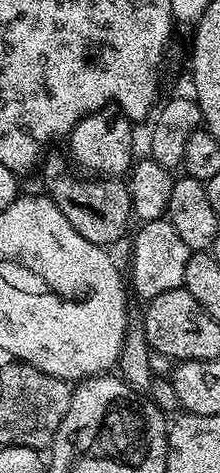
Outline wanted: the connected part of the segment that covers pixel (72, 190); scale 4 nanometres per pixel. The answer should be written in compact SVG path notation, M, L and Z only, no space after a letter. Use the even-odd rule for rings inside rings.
M50 155L41 163L49 197L57 205L57 209L65 213L65 221L69 221L69 225L73 225L73 229L77 229L77 233L81 233L85 241L104 249L110 248L110 243L117 242L126 233L127 226L133 223L131 194L126 182L119 177L84 177L72 170L64 156L63 160L59 155Z

